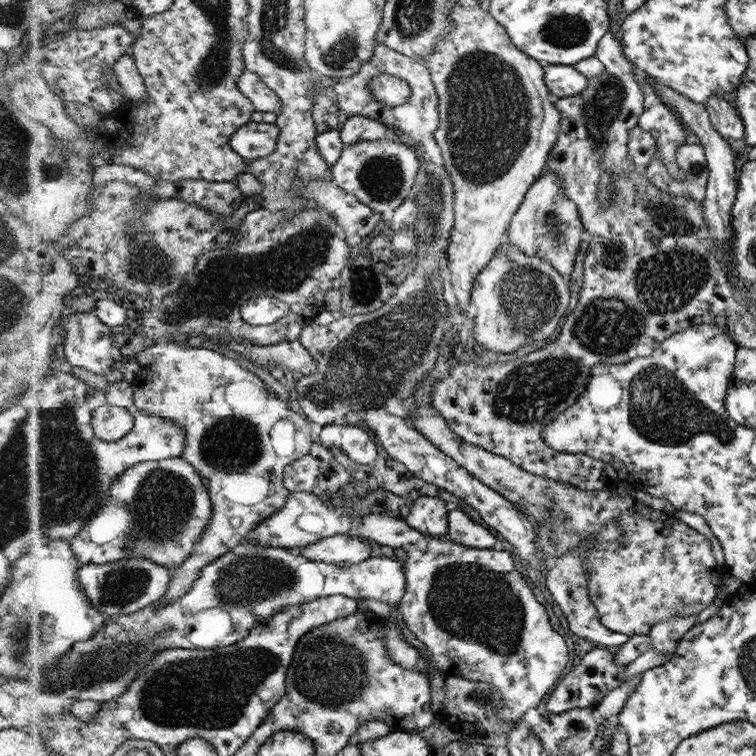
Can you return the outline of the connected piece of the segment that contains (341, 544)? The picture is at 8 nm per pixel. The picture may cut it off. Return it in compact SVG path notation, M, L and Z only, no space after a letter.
M335 534L295 550L314 561L353 565L370 558L373 548L358 537L348 534Z

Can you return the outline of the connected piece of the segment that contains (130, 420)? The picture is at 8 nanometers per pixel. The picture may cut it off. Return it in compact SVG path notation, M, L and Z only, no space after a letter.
M103 405L94 415L95 434L106 442L121 441L133 431L137 417L129 408L120 405Z

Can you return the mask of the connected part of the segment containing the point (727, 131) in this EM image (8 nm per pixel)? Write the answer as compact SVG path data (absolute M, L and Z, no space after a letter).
M715 94L704 103L709 111L712 125L721 133L722 138L727 140L745 140L745 123L736 107L731 106L722 96Z

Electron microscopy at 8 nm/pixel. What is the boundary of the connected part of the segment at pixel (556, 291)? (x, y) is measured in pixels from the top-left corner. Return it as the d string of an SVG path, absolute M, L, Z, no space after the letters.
M504 241L496 257L478 274L474 281L472 302L474 316L474 338L488 350L508 352L520 348L526 342L546 338L558 326L558 320L568 310L568 282L544 258L530 258L515 244Z

